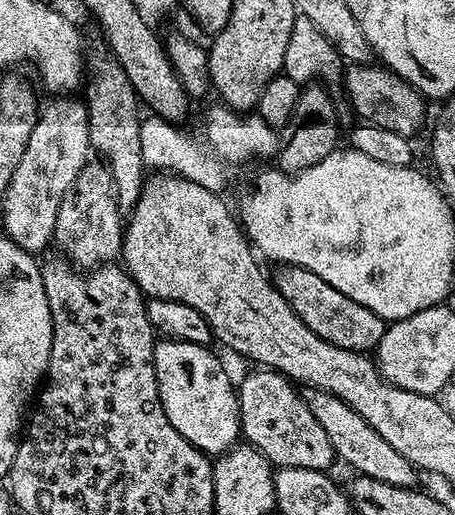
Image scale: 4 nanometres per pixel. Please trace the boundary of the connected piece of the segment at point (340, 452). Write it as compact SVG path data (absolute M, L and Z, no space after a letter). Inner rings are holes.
M303 387L300 395L314 418L318 420L318 424L322 426L334 455L340 462L341 460L346 462L359 475L376 478L377 481L386 482L397 488L411 488L416 484L418 472L414 465L392 449L392 446L389 446L388 442L342 399L314 387Z

